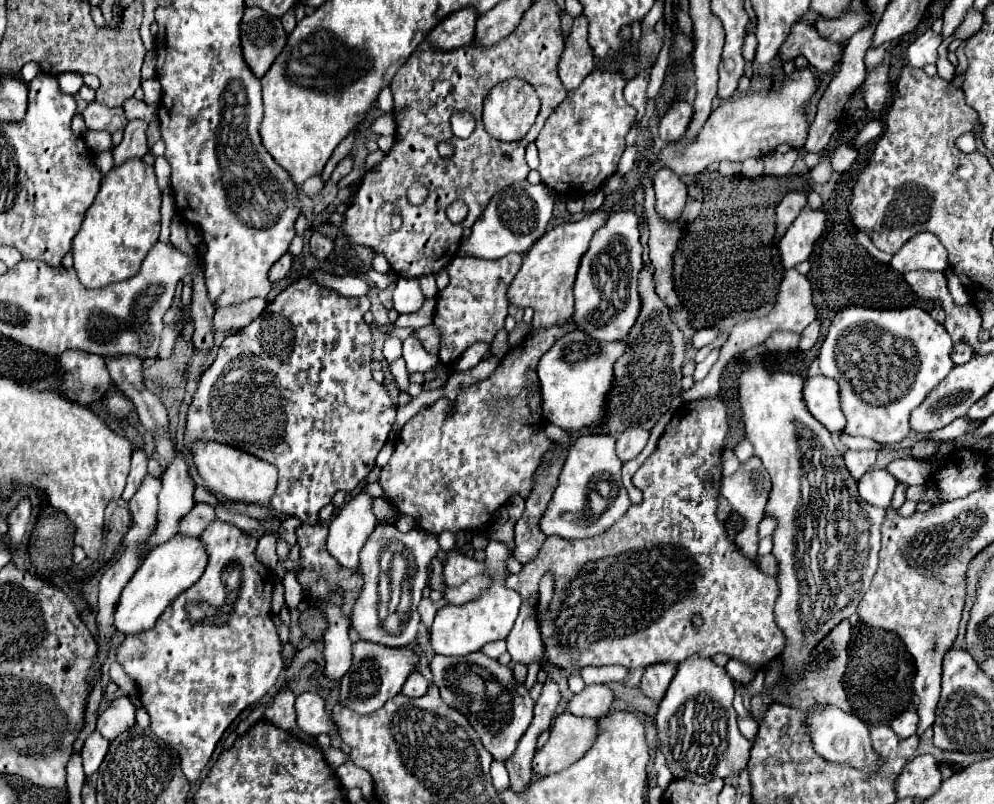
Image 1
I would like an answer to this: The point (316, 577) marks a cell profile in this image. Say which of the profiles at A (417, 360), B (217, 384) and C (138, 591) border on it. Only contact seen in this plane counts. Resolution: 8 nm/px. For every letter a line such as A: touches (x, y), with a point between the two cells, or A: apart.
A: apart
B: touches (310, 523)
C: apart

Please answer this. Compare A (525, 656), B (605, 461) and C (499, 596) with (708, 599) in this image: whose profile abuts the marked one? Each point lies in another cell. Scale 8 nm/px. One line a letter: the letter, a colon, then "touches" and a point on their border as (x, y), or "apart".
A: touches (539, 631)
B: touches (594, 535)
C: touches (512, 589)

